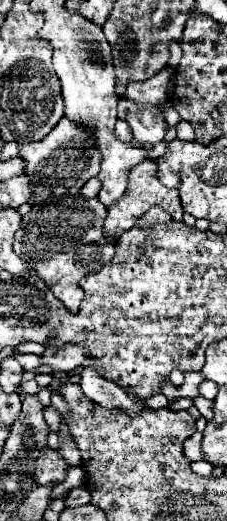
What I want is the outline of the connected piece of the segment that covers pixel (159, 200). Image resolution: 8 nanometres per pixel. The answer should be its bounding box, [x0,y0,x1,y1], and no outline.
[103,159,184,239]

